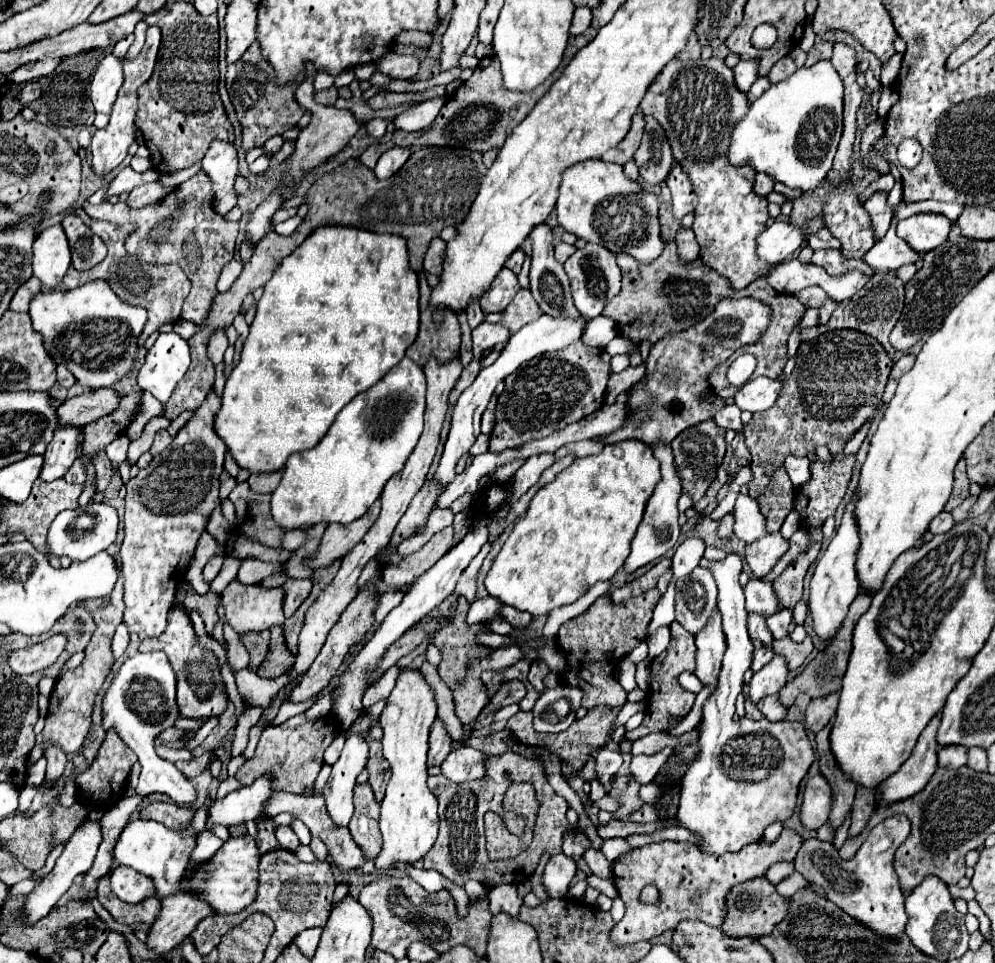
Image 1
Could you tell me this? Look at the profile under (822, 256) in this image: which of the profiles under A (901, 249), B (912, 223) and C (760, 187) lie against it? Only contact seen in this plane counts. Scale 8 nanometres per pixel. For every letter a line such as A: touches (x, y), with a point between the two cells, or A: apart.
A: touches (869, 265)
B: apart
C: apart

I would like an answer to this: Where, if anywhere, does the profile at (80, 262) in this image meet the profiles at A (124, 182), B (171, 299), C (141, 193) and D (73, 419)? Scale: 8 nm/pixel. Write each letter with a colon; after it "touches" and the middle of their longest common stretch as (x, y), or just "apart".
A: apart
B: touches (98, 262)
C: apart
D: apart

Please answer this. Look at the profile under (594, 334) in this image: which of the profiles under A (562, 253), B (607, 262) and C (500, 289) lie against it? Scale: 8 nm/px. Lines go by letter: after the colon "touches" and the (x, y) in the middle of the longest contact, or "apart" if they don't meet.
A: apart
B: touches (594, 316)
C: apart

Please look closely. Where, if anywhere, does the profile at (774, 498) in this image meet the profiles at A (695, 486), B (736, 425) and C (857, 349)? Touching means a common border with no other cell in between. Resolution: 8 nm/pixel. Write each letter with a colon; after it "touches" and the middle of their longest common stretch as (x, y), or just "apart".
A: apart
B: apart
C: touches (769, 481)

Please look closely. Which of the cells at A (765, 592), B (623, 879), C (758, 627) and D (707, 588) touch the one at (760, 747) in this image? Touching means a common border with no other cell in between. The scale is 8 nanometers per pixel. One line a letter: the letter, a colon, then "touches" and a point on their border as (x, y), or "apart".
A: touches (744, 601)
B: touches (727, 852)
C: touches (751, 640)
D: touches (715, 582)

